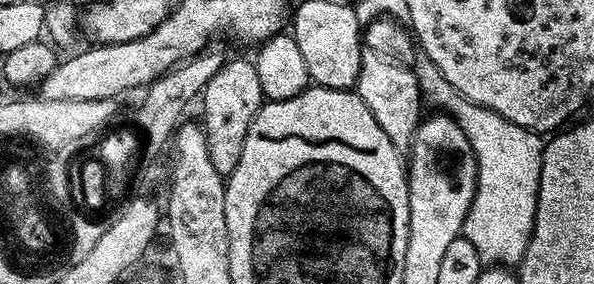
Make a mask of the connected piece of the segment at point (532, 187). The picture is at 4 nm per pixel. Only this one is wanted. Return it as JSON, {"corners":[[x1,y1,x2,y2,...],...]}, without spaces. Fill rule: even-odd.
{"corners":[[421,59,421,62,415,65,415,72,422,98,428,104,430,101,437,108,434,110,444,111,457,120,477,160,477,190,465,215,464,237,475,247,475,251,479,251,482,262,500,263,505,267,520,266,521,259,529,246,529,239,533,235,533,221,537,217,537,192,541,182,542,134,532,133,529,129,503,119,503,115,495,115,495,111,487,107,471,103,463,95,459,95,459,91,455,91,455,87,451,87,451,83,443,79,439,67,435,67,435,63,427,59]]}

